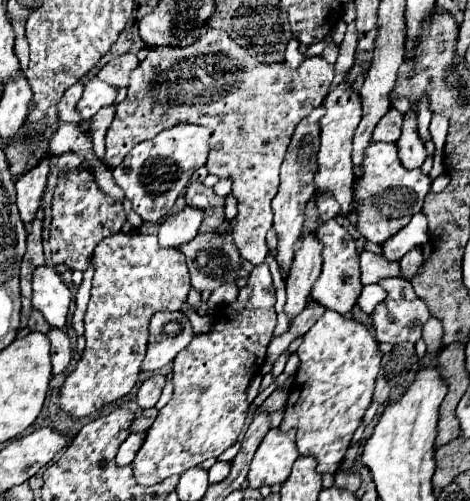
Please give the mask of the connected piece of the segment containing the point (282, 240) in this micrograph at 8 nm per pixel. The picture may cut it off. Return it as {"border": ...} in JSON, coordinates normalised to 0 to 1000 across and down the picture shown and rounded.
{"border":[[[672,212],[651,236],[643,236],[643,244],[630,251],[626,267],[621,267],[621,283],[613,291],[609,315],[600,323],[596,335],[596,375],[591,387],[579,399],[579,419],[583,419],[583,459],[591,467],[591,527],[613,539],[626,515],[626,487],[638,475],[638,459],[643,459],[643,443],[647,443],[647,411],[655,403],[655,395],[668,387],[668,343],[677,335],[672,327],[672,307],[677,307],[677,291],[681,291],[681,236],[689,232],[694,216],[689,212]]]}

